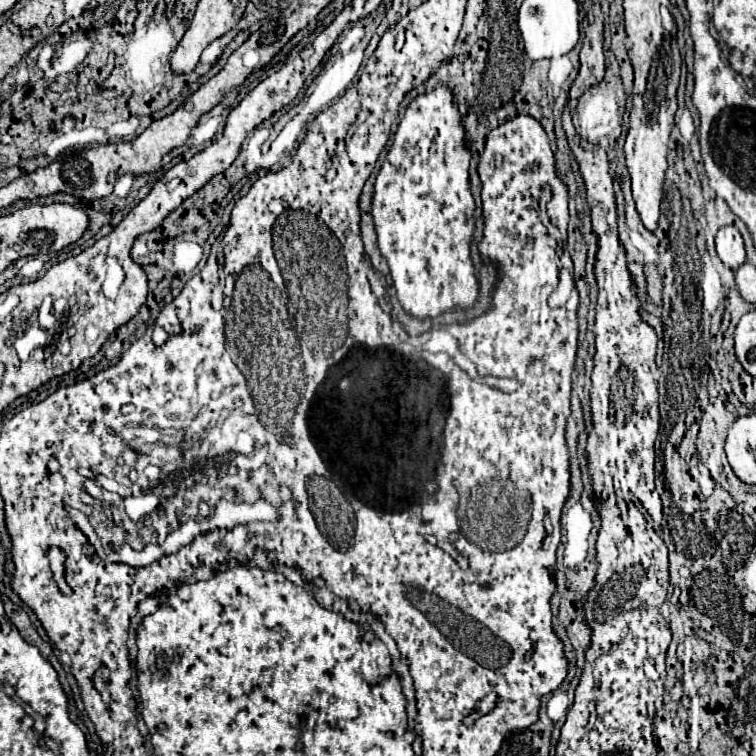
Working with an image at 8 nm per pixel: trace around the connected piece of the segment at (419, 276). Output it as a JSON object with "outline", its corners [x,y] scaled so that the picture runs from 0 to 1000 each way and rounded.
{"outline":[[[578,114],[575,119],[552,127],[541,138],[522,175],[520,193],[496,238],[491,278],[501,333],[515,349],[528,399],[544,418],[573,421],[591,407],[626,405],[631,397],[634,373],[620,341],[620,325],[628,302],[628,265],[620,251],[620,214],[623,201],[615,193],[615,172],[610,167],[610,151],[599,138],[599,124],[589,114]]]}

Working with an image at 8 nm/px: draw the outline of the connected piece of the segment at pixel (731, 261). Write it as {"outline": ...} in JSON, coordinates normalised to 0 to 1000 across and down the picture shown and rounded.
{"outline":[[[956,299],[951,302],[946,312],[946,331],[959,352],[967,357],[975,357],[985,347],[985,328],[983,315],[972,299]]]}

